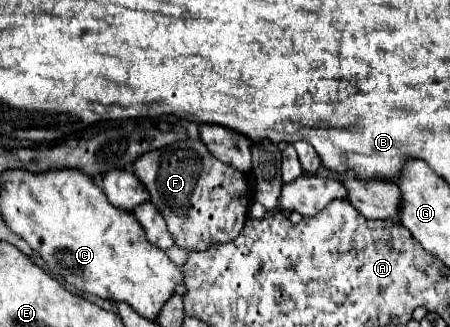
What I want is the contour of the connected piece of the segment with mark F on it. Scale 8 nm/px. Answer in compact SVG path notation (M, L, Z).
M184 139L168 149L148 151L134 163L134 173L150 191L152 203L164 215L174 243L186 251L206 251L210 245L232 241L242 231L248 219L248 209L254 203L248 175L212 157L202 141Z

